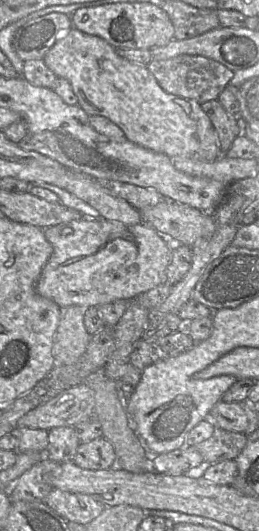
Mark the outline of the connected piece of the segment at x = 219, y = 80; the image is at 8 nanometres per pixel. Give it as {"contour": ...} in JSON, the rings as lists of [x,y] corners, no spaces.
{"contour":[[[179,55],[166,60],[152,60],[146,67],[166,92],[194,99],[199,104],[217,99],[234,76],[234,72],[223,64],[200,55]]]}

